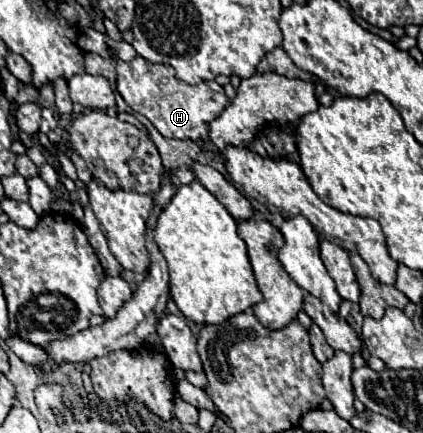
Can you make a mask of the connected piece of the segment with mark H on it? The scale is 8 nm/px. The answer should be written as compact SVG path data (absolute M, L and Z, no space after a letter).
M115 56L113 60L117 70L117 92L135 112L147 116L165 138L189 138L193 142L207 140L209 122L215 120L229 104L229 98L215 80L191 86L177 78L173 66L153 64L141 56L135 56L131 62L123 62Z

